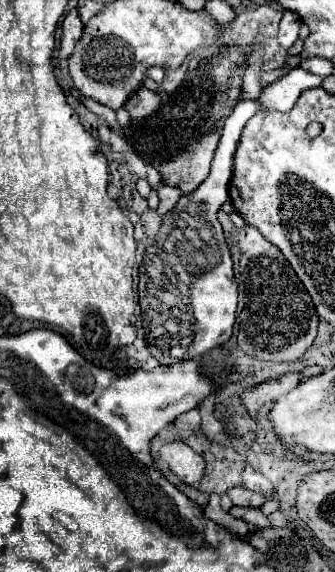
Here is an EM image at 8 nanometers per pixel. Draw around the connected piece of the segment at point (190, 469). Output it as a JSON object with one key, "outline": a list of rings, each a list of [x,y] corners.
{"outline":[[[174,441],[168,443],[160,449],[160,457],[162,461],[168,463],[170,471],[184,483],[196,487],[202,473],[204,473],[204,459],[192,451],[186,443],[182,441]]]}

